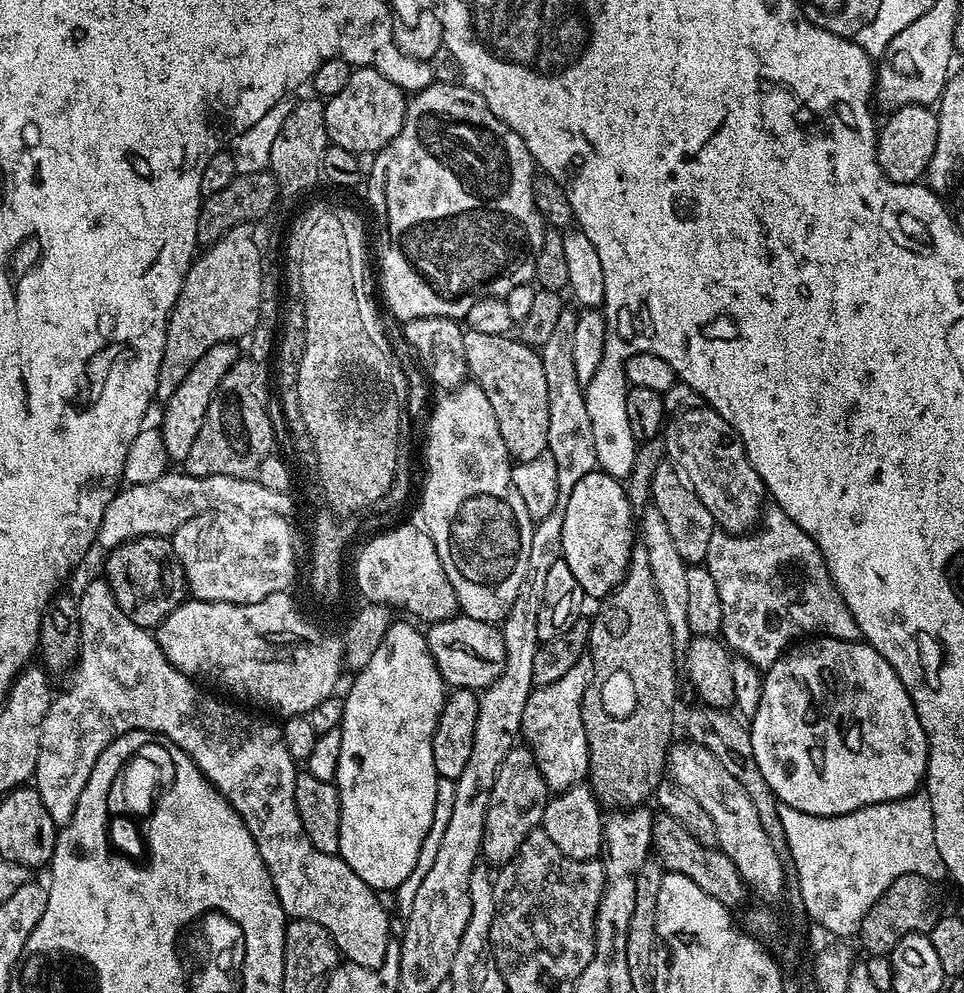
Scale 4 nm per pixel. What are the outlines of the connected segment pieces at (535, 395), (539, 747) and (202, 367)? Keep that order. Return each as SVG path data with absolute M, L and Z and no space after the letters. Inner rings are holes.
M468 330L464 341L468 375L482 386L482 394L490 398L508 455L516 462L530 462L530 458L538 458L547 452L550 394L546 394L546 370L542 370L539 351L511 335L478 334Z
M582 659L570 666L570 670L566 670L558 682L550 682L550 686L541 688L533 687L526 710L522 710L520 734L523 743L534 754L538 770L553 793L565 792L588 775L588 747L580 703L591 680L591 659Z
M235 343L210 346L194 366L190 366L190 374L182 378L178 390L170 394L170 398L163 405L164 421L158 424L162 434L162 442L166 442L166 454L169 461L182 462L190 454L190 446L194 446L194 438L198 438L198 430L202 430L202 418L206 418L206 410L218 390L218 382L226 378L230 366L234 366L238 359Z

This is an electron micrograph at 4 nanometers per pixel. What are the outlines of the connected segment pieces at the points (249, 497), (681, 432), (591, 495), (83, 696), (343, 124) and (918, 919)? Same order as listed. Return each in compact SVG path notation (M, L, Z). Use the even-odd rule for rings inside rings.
M169 470L162 478L134 485L117 491L106 508L99 528L97 545L111 550L126 541L142 536L169 537L190 518L206 512L235 510L256 515L291 517L295 499L287 491L269 490L255 478L233 478L226 474L190 475L183 470Z
M705 406L675 413L667 421L662 439L667 459L678 465L690 478L690 482L694 482L694 490L698 498L702 498L702 506L710 510L710 514L723 531L743 534L753 531L761 523L762 509L766 504L766 489L762 478L758 478L758 470L750 466L750 458L736 431L715 410Z
M605 472L586 474L570 490L570 502L566 502L562 518L562 559L570 566L585 597L606 597L622 582L634 543L632 512L634 506L628 501L624 484Z
M97 578L90 581L78 593L76 604L81 622L79 659L71 669L72 681L68 688L61 692L59 689L53 695L50 710L42 722L42 742L38 746L38 766L34 777L35 790L52 821L58 826L72 821L78 794L82 794L82 786L86 786L86 778L90 778L90 770L94 770L94 762L98 762L98 754L102 754L110 742L127 732L151 732L157 737L165 736L169 745L182 749L196 763L198 770L202 770L206 779L240 815L246 830L250 830L285 917L318 922L318 926L331 934L337 953L347 963L363 968L382 966L390 943L390 912L379 904L373 888L362 882L362 878L358 878L358 874L354 874L354 870L350 870L350 866L346 866L339 855L322 854L310 842L294 802L298 764L293 760L290 750L286 750L281 725L271 724L260 716L251 716L244 708L235 708L232 704L223 704L207 696L193 677L182 674L168 661L149 629L134 626L134 622L130 622L130 618L118 610L118 602L114 602L114 594L107 580Z
M353 67L350 82L333 96L327 97L324 105L326 134L331 143L342 146L342 150L360 153L362 151L381 152L402 130L408 100L403 88L399 88L390 78L383 76L377 68Z
M902 874L902 878L893 882L890 890L886 890L886 894L882 894L882 898L878 898L878 902L870 906L870 910L866 910L866 918L862 918L858 941L860 940L861 946L865 948L865 953L888 956L894 946L902 942L902 938L915 932L931 932L942 915L940 904L936 901L936 892L932 888L935 888L933 881L918 874Z

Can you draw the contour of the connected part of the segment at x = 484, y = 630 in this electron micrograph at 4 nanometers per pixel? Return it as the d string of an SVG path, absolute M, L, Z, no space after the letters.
M457 614L431 625L426 635L430 654L449 689L483 690L489 688L502 674L506 662L506 646L504 633L497 625Z

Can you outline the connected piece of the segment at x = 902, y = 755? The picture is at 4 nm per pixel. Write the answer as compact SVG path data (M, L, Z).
M833 636L808 638L803 642L793 643L766 669L763 677L762 702L758 702L758 710L750 718L754 762L758 762L762 778L766 778L766 783L770 785L770 790L780 804L794 806L794 810L802 810L815 816L845 816L866 806L906 798L925 783L928 771L928 739L922 730L922 722L918 722L914 702L906 686L902 686L902 678L898 678L894 666L890 666L890 662L886 662L886 658L882 658L882 654L878 654L878 650L874 650L871 644L860 640L835 640Z

